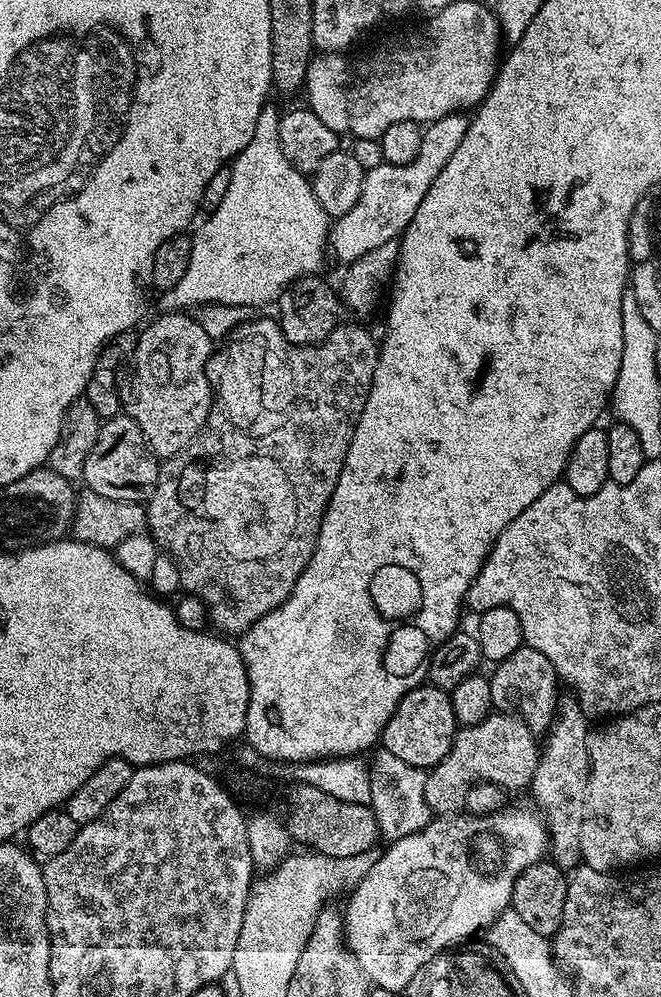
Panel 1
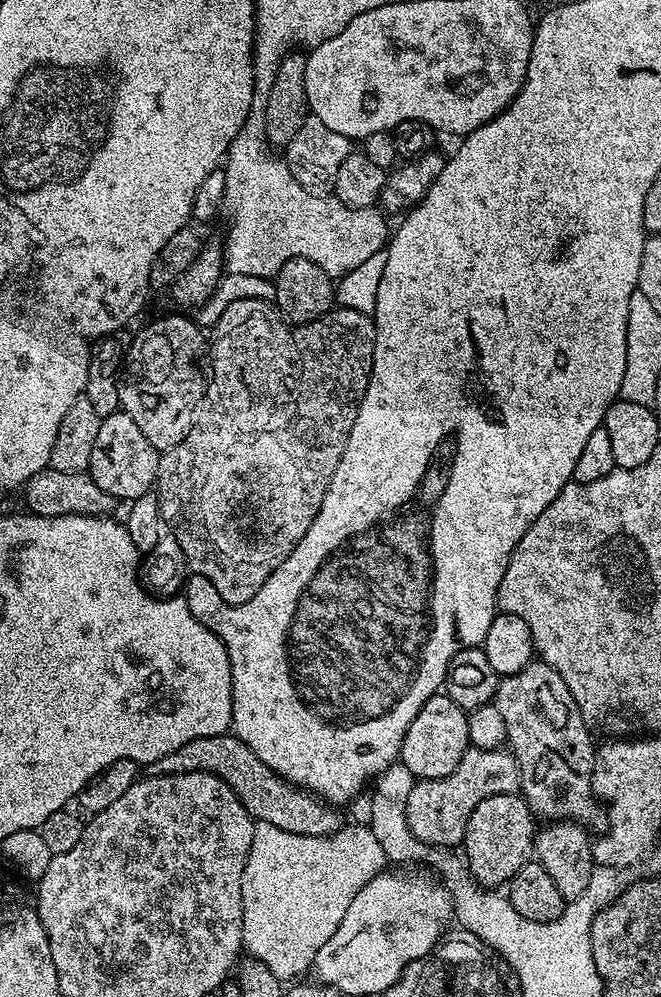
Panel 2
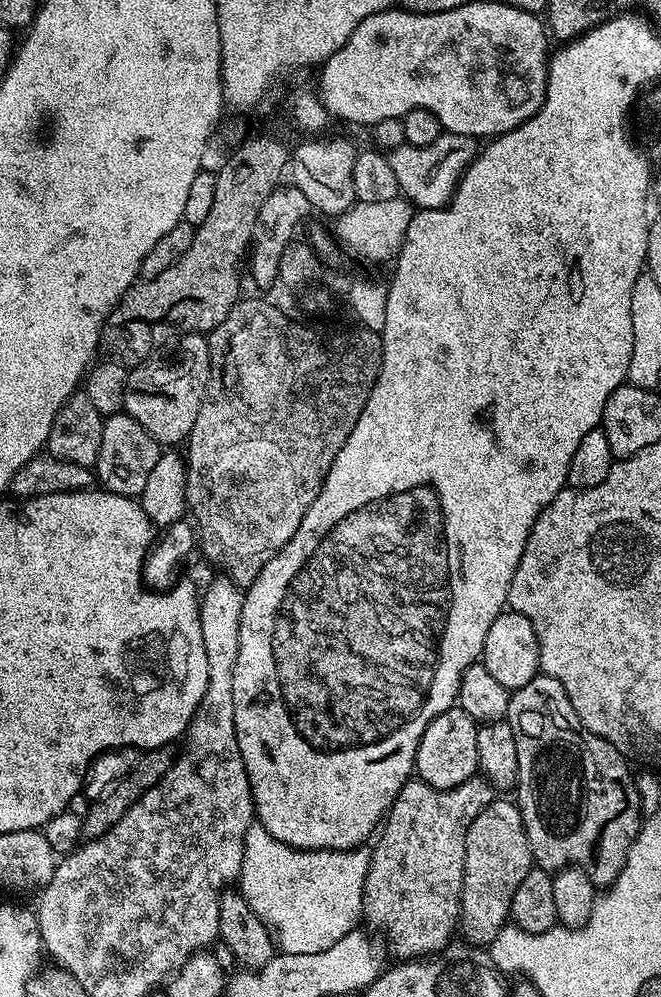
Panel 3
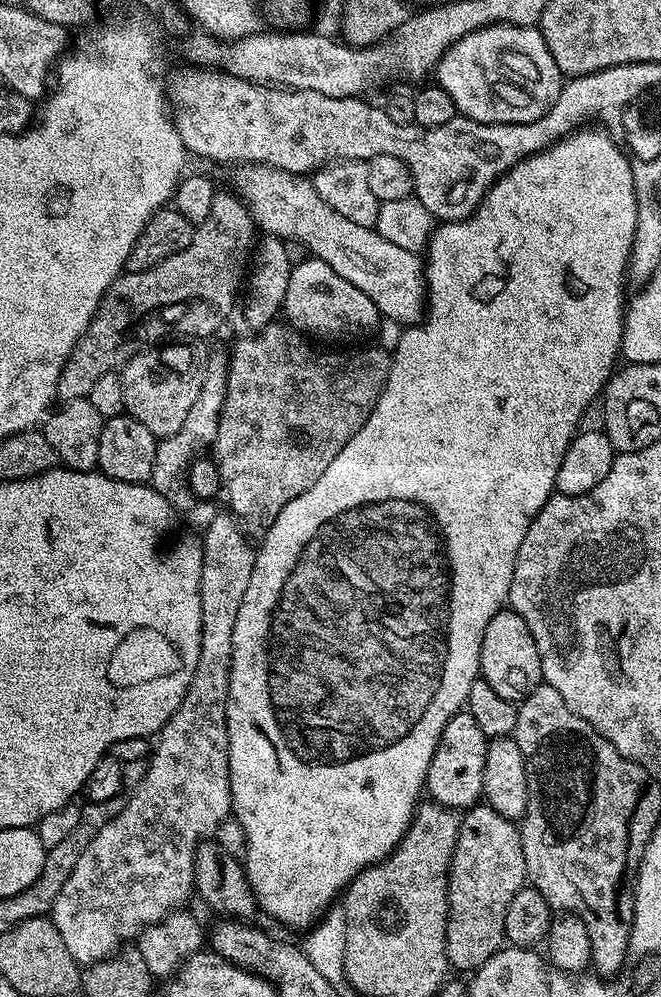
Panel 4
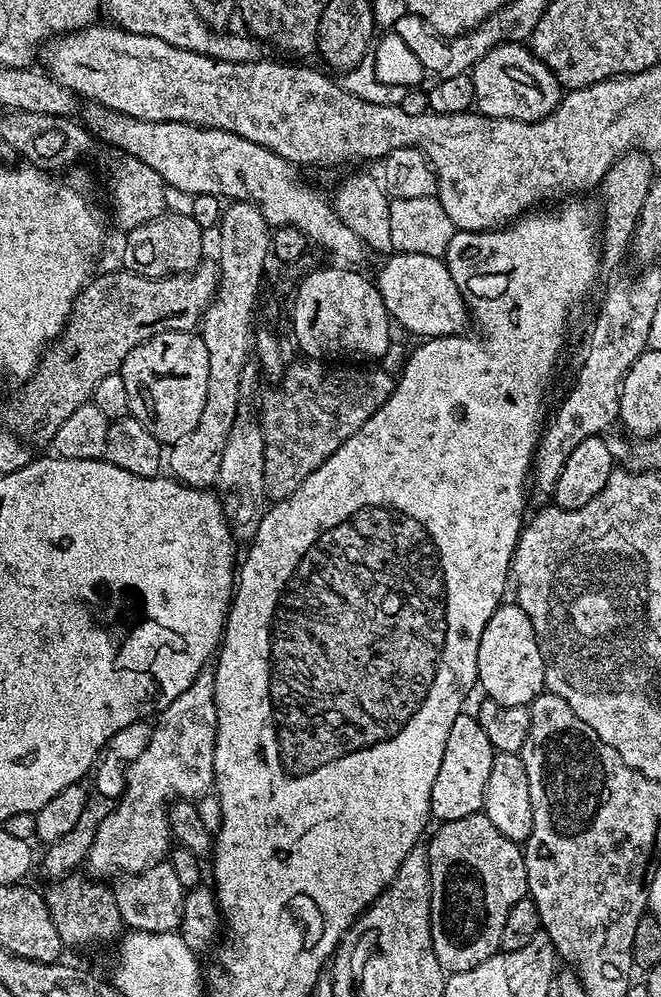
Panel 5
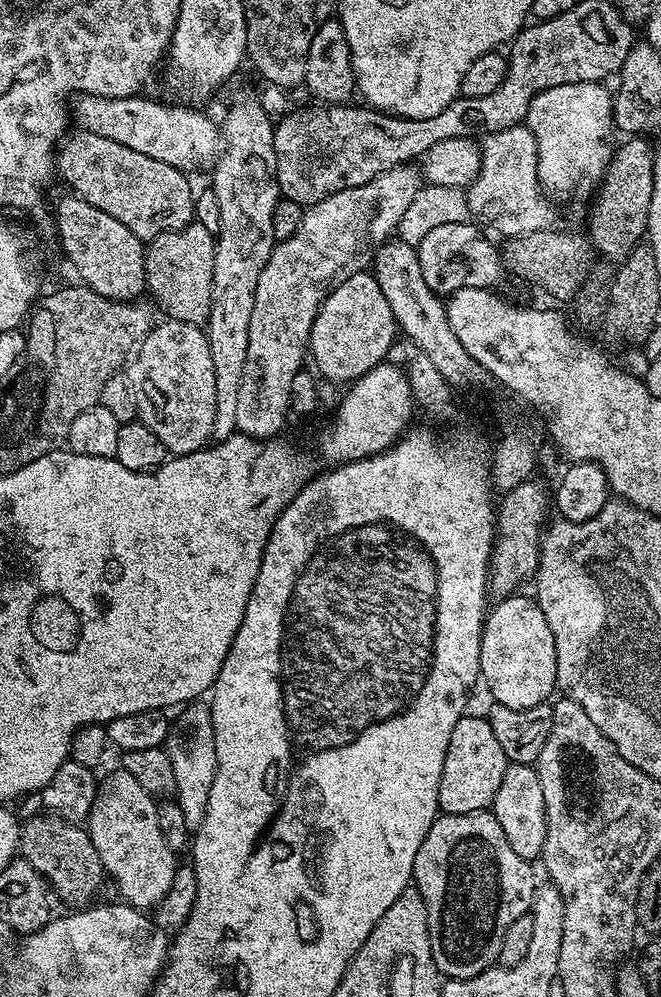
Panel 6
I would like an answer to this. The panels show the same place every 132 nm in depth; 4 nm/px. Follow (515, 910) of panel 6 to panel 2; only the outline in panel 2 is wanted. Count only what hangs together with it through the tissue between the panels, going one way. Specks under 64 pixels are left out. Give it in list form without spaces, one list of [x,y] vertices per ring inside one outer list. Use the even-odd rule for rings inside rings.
[[[494,794],[478,806],[474,806],[474,814],[470,814],[470,822],[466,822],[466,834],[462,845],[462,855],[468,859],[468,874],[480,887],[496,890],[507,885],[522,866],[533,859],[536,850],[537,817],[533,816],[530,806],[519,794]]]

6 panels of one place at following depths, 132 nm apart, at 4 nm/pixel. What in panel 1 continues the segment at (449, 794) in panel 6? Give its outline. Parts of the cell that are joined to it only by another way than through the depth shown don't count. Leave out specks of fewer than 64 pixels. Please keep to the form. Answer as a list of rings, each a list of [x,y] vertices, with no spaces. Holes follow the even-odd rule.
[[[421,686],[411,688],[398,702],[394,714],[386,722],[382,737],[383,751],[410,762],[410,766],[432,769],[446,754],[456,736],[458,725],[452,709],[452,697],[441,688]]]

